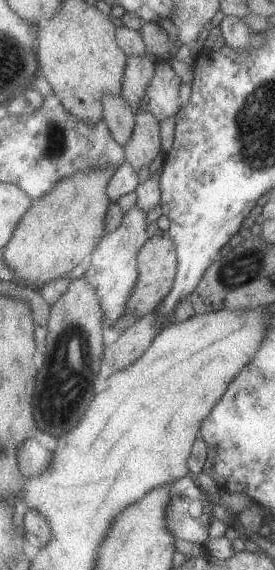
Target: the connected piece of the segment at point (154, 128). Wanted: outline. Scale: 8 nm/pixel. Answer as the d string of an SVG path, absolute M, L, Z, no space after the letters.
M148 110L135 113L135 130L131 142L124 146L125 163L129 163L135 172L149 165L161 154L159 120Z

